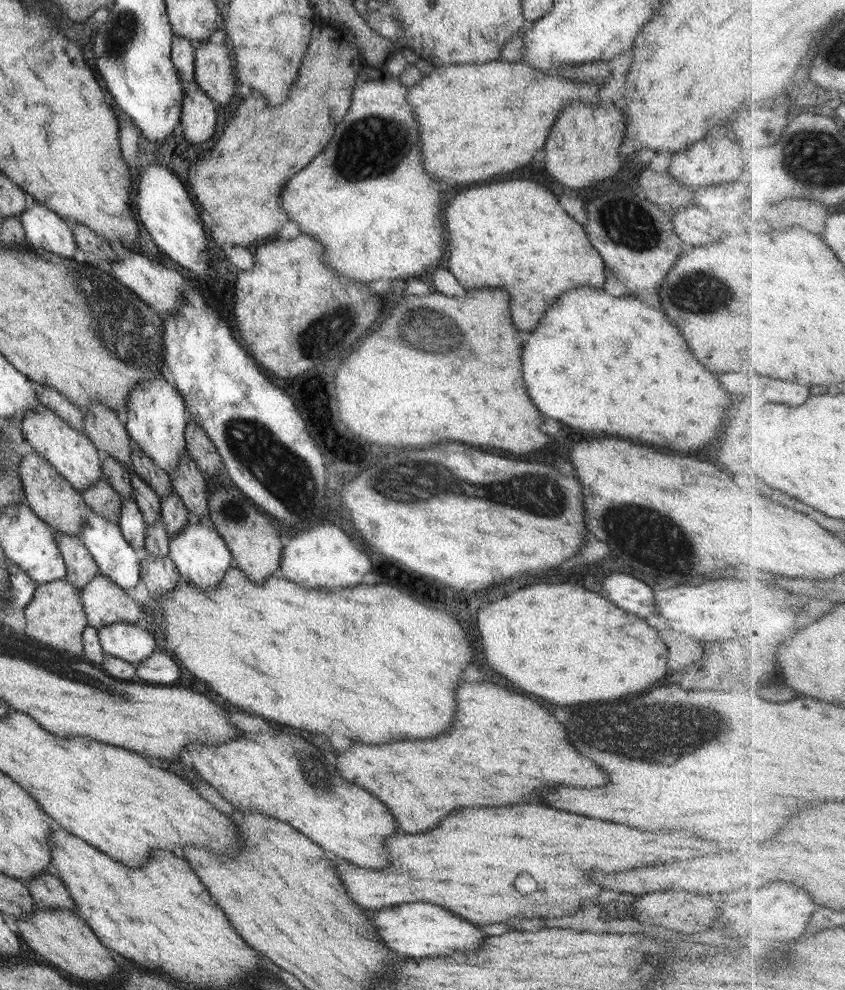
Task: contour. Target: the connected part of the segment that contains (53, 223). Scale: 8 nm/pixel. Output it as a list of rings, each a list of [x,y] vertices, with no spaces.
[[[33,202],[32,208],[18,215],[25,232],[25,243],[53,255],[73,258],[76,243],[72,228],[46,205]]]

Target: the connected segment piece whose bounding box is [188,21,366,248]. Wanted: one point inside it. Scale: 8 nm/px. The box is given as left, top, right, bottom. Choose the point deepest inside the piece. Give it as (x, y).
(239, 185)

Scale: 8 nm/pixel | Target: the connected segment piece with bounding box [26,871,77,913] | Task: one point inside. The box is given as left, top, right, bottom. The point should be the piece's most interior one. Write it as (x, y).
(47, 891)

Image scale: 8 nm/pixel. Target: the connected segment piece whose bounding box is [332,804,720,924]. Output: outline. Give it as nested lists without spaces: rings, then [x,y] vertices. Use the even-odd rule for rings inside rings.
[[[516,804],[504,808],[462,808],[446,816],[446,820],[442,820],[434,830],[422,834],[392,834],[386,838],[384,844],[390,856],[390,866],[384,868],[384,872],[382,869],[360,869],[351,862],[332,857],[334,868],[338,870],[337,876],[348,890],[348,896],[360,908],[377,911],[402,904],[430,902],[442,908],[446,906],[446,910],[474,924],[506,922],[514,916],[534,918],[536,912],[542,912],[544,916],[574,912],[584,900],[594,900],[600,892],[600,886],[594,886],[594,882],[586,882],[586,870],[624,872],[658,862],[674,862],[704,854],[716,854],[720,850],[716,844],[682,836],[678,832],[640,832],[622,824],[592,820],[586,816],[576,816],[538,804]],[[520,876],[534,878],[538,888],[532,894],[518,892],[514,888],[514,882]]]

